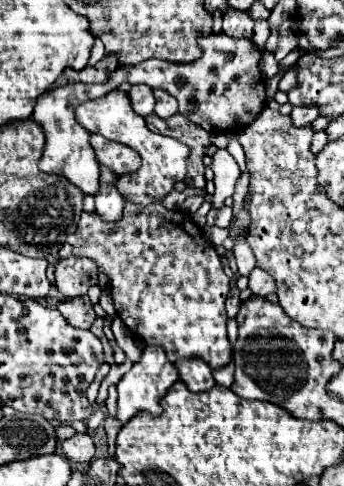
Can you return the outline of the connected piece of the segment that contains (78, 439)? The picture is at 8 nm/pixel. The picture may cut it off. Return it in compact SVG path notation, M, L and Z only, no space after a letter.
M75 433L71 439L65 439L61 443L61 451L71 463L89 463L95 457L95 445L85 433Z

